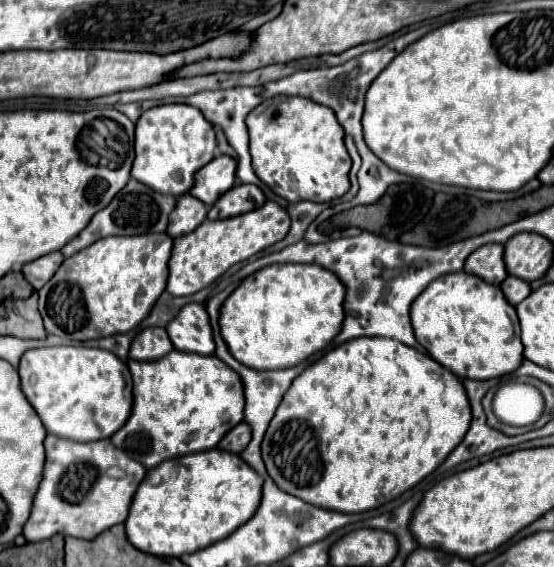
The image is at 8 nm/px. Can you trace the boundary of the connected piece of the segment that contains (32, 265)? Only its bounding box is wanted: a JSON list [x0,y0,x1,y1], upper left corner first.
[23,252,63,290]

